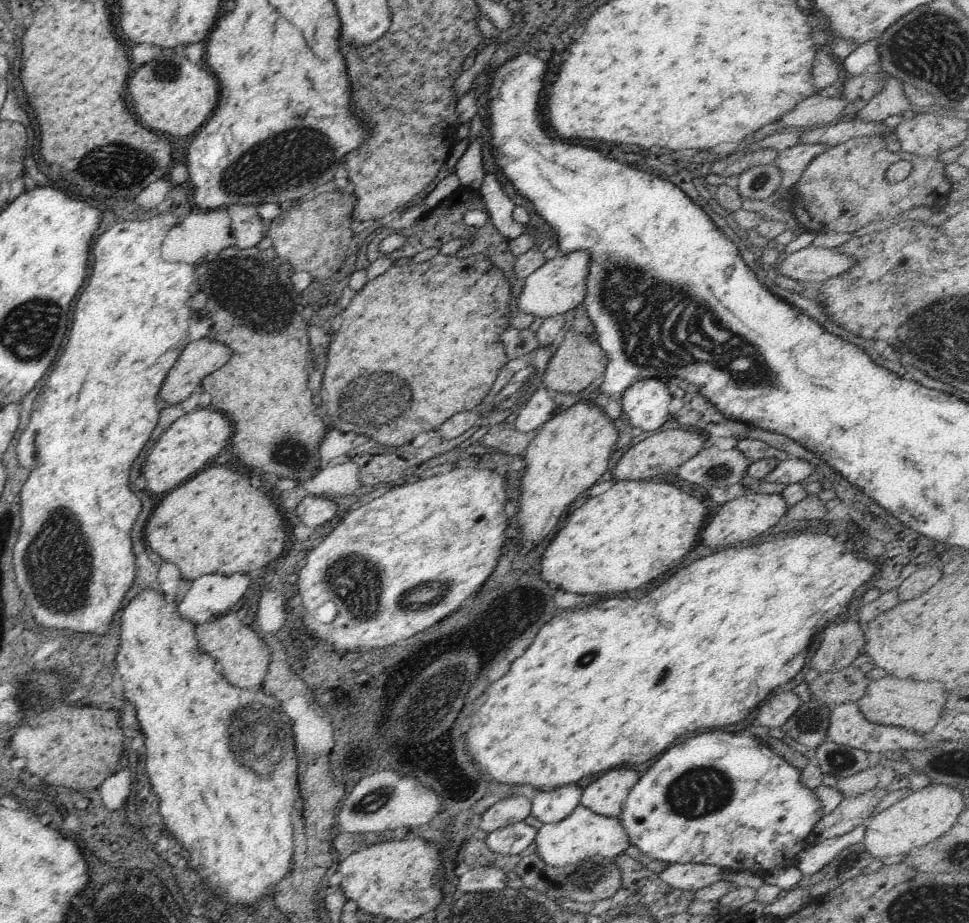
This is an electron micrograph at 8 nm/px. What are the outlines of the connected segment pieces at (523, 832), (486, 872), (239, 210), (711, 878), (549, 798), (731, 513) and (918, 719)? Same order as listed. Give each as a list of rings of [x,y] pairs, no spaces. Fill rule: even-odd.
[[[522,821],[499,828],[497,832],[488,833],[485,842],[496,854],[516,856],[534,842],[536,834],[538,829]]]
[[[477,867],[473,869],[461,869],[457,889],[466,894],[478,894],[480,892],[498,892],[507,887],[507,877],[498,867]]]
[[[235,204],[227,206],[226,210],[230,216],[230,238],[234,247],[249,249],[262,244],[268,226],[255,206]]]
[[[674,863],[659,874],[662,882],[678,890],[694,890],[722,881],[731,872],[712,864]]]
[[[574,784],[556,788],[550,792],[540,792],[532,799],[530,815],[544,824],[560,822],[578,808],[580,794],[582,794],[582,790]]]
[[[748,492],[721,506],[716,516],[702,529],[699,542],[706,548],[728,548],[742,544],[745,540],[755,540],[757,536],[778,524],[786,516],[786,512],[788,507],[782,494]]]
[[[880,678],[874,680],[866,694],[858,701],[860,712],[866,720],[878,725],[904,727],[916,734],[928,733],[942,720],[947,695],[940,682],[914,682],[910,678]]]

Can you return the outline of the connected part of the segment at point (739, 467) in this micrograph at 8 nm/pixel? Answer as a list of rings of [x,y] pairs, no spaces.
[[[716,446],[709,448],[703,448],[694,458],[690,458],[688,462],[684,462],[676,474],[678,478],[690,482],[690,484],[696,484],[703,486],[706,489],[714,487],[732,486],[738,484],[744,475],[748,466],[752,464],[752,460],[748,460],[738,448],[732,448],[729,450],[720,450]]]

